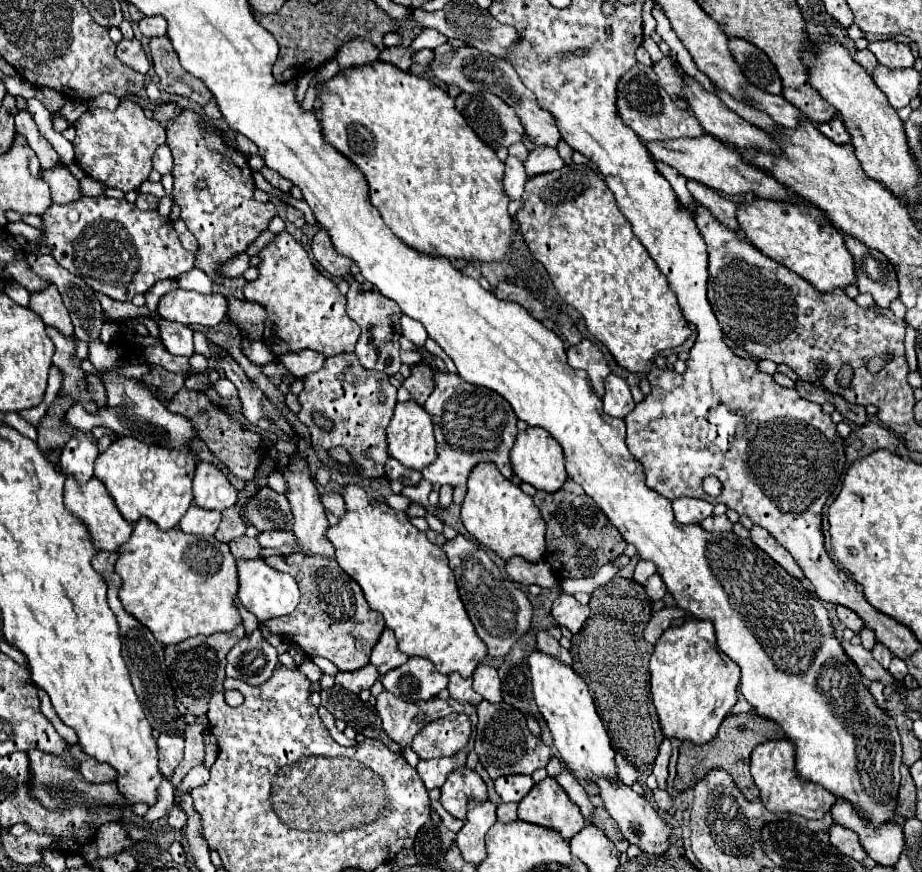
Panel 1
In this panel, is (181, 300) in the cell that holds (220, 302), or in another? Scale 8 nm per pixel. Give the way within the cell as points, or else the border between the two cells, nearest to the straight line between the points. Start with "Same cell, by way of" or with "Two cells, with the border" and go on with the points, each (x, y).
Same cell, by way of (195, 305)

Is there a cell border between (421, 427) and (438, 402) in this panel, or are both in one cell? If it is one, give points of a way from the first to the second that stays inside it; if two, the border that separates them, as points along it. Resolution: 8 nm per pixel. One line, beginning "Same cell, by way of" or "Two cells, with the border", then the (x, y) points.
Two cells, with the border (422, 472), (425, 467), (434, 463), (438, 457), (433, 422), (424, 406)

